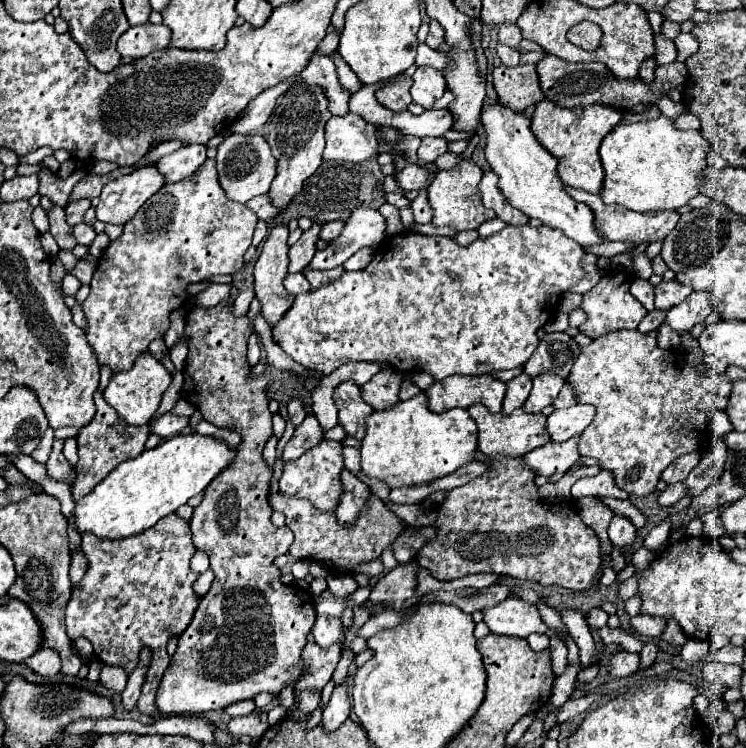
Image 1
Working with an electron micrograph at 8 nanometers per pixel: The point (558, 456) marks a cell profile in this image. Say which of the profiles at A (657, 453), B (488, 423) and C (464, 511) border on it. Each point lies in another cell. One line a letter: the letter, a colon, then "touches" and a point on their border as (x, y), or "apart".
A: touches (577, 446)
B: touches (537, 447)
C: touches (529, 466)

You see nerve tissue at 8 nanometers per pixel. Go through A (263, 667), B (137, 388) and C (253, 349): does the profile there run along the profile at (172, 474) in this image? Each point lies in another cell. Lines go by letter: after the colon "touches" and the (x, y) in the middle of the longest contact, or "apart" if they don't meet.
A: touches (222, 471)
B: apart
C: apart

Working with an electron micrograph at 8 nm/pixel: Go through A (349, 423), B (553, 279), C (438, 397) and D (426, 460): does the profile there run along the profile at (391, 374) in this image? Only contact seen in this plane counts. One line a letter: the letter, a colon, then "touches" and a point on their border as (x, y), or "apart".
A: touches (364, 399)
B: touches (397, 369)
C: apart
D: touches (386, 407)

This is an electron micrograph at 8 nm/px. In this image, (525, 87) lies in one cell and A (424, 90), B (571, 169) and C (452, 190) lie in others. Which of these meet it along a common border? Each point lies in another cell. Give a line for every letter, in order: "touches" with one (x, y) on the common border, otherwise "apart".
A: apart
B: touches (537, 103)
C: apart

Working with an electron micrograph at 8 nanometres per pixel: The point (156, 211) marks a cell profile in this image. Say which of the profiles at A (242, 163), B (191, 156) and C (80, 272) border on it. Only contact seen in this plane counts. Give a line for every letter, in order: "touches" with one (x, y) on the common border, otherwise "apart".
A: touches (222, 187)
B: touches (188, 175)
C: touches (94, 273)

